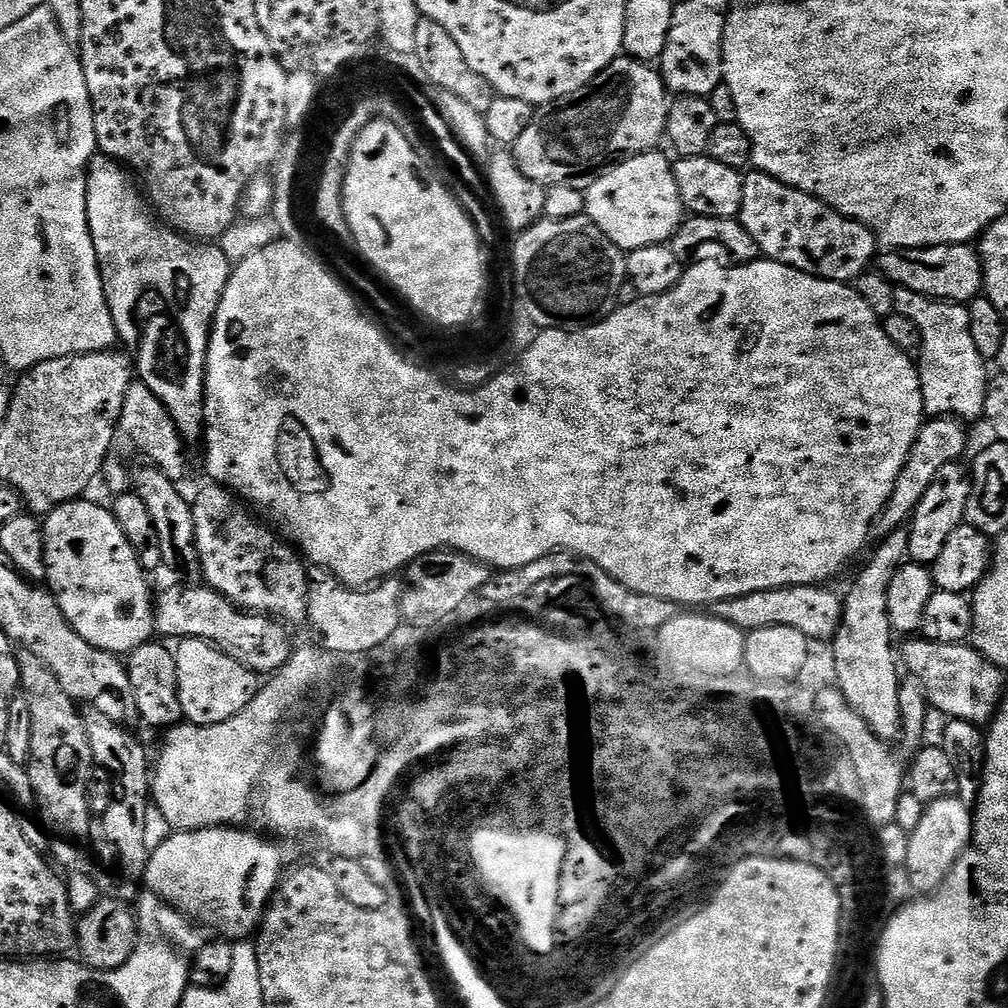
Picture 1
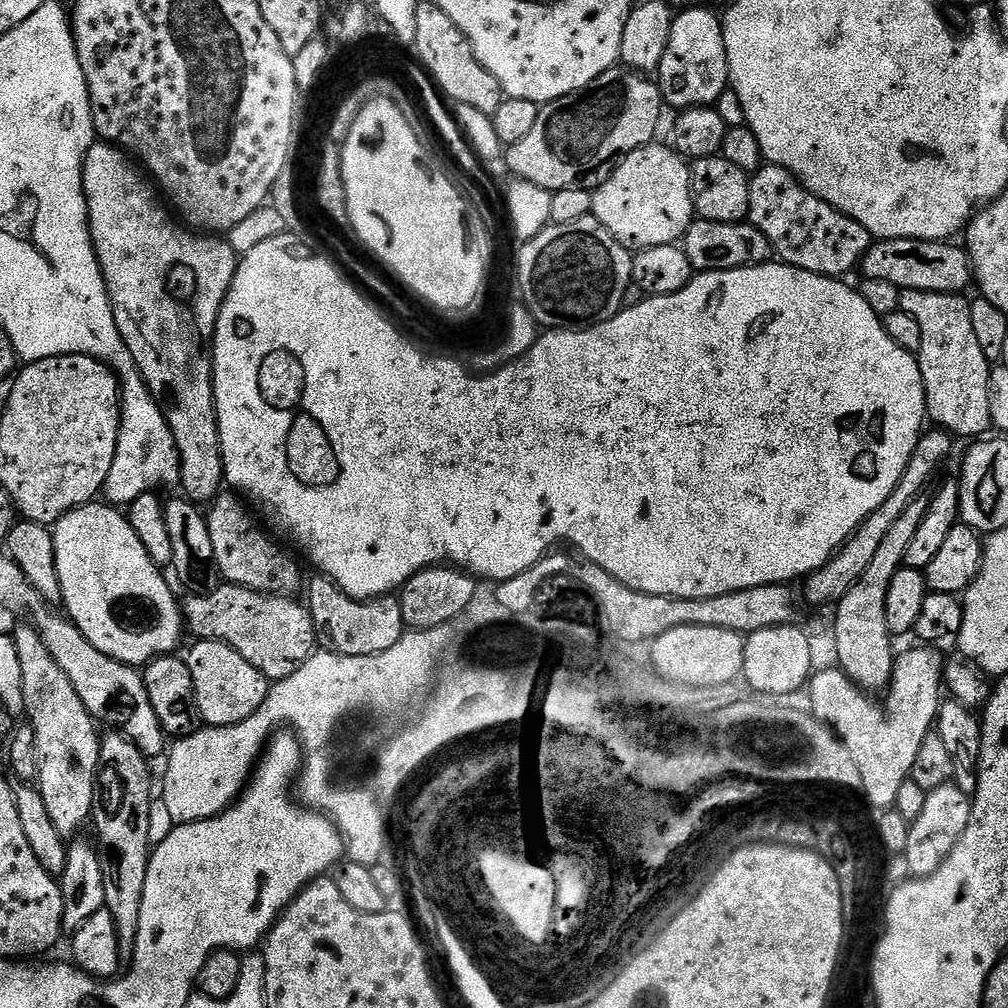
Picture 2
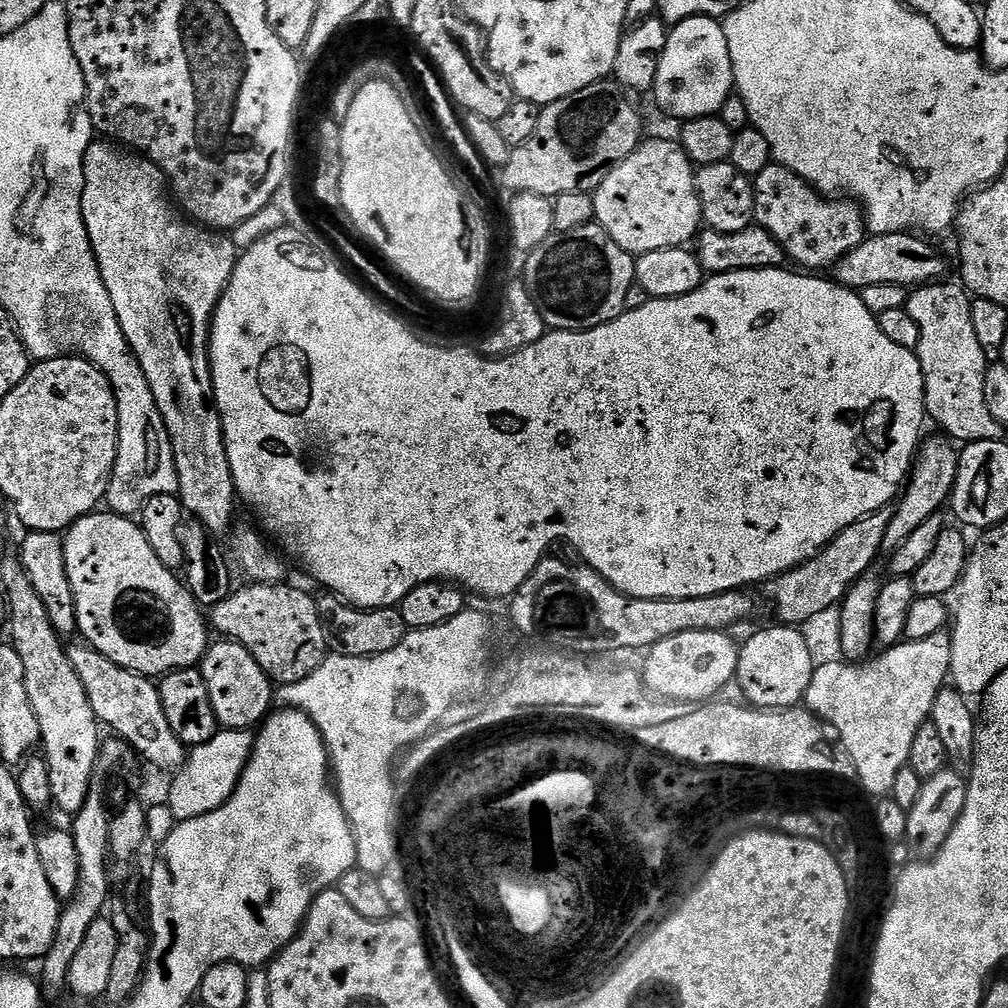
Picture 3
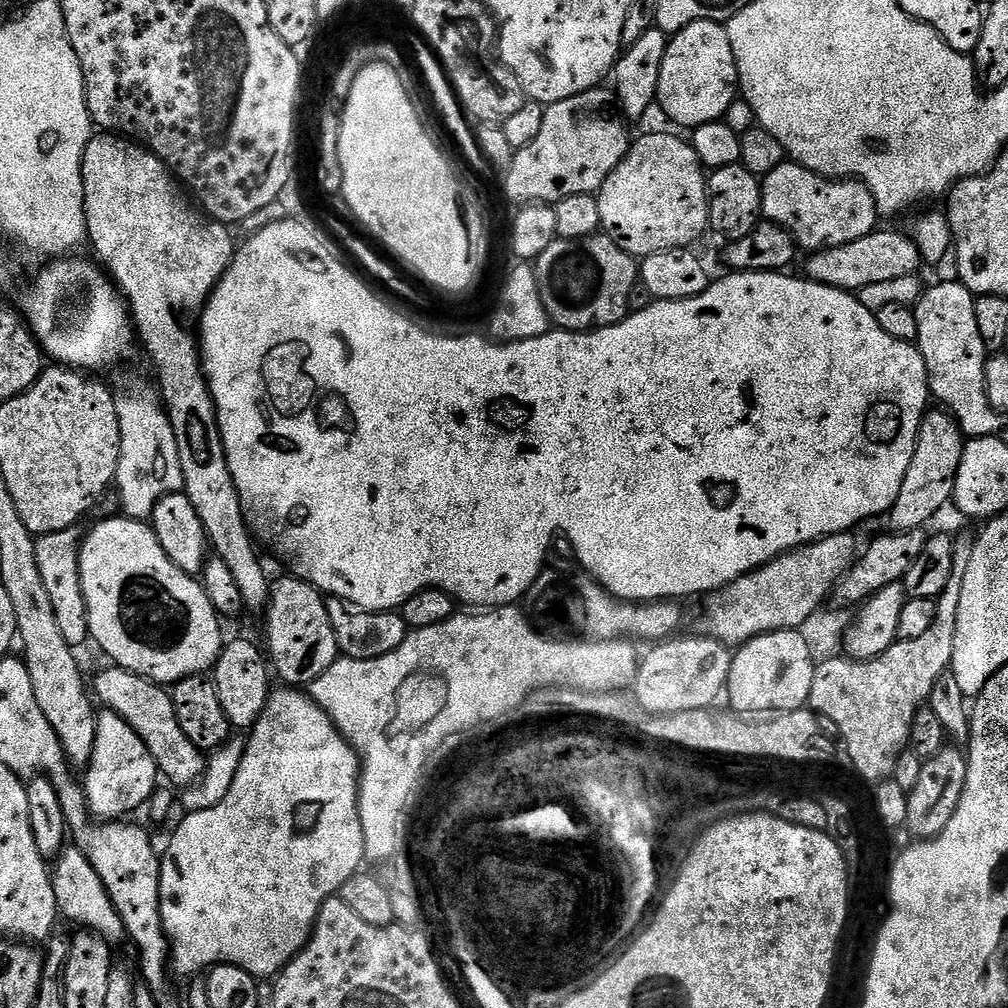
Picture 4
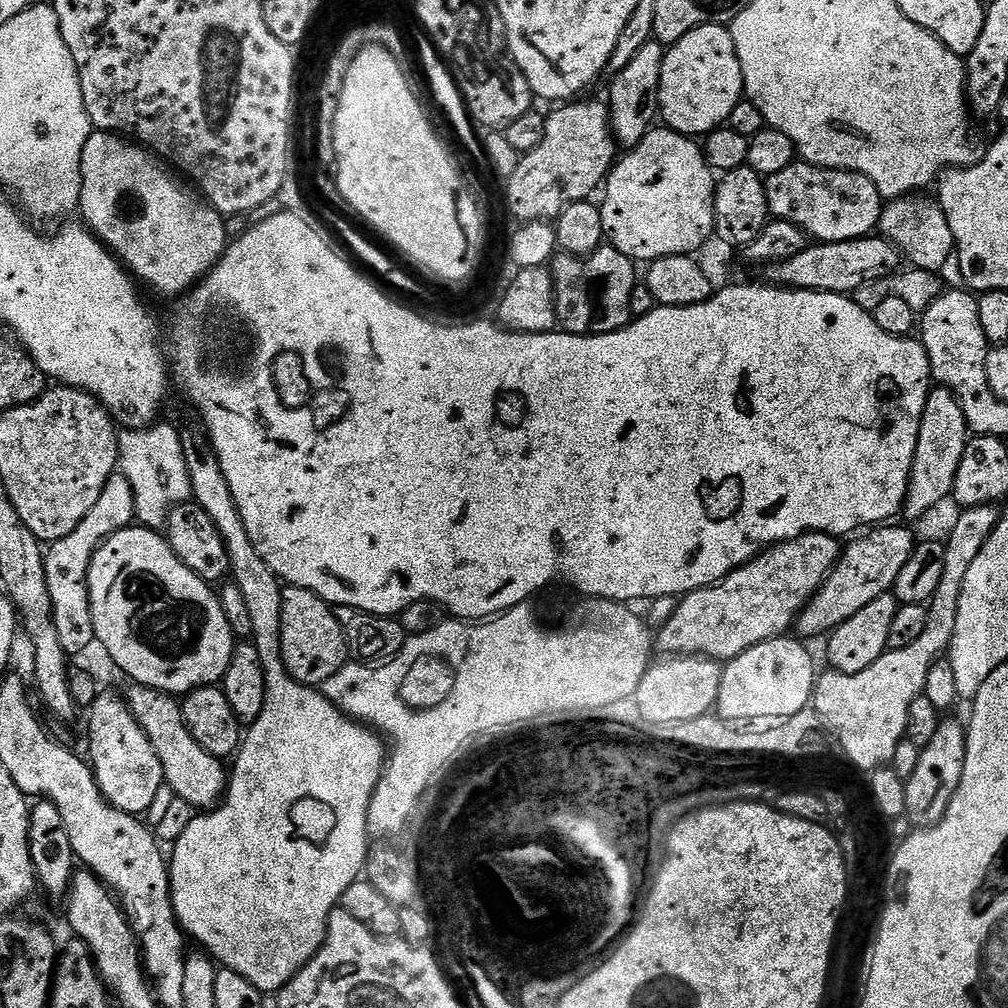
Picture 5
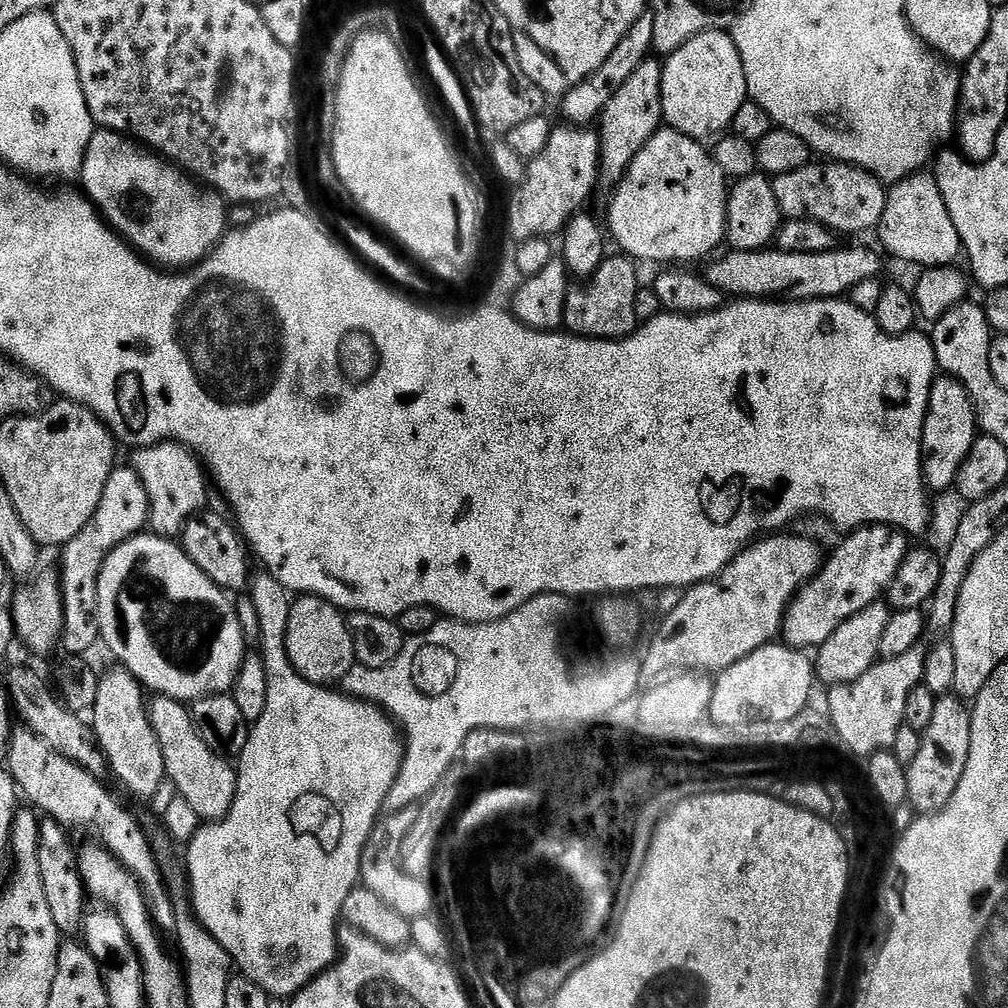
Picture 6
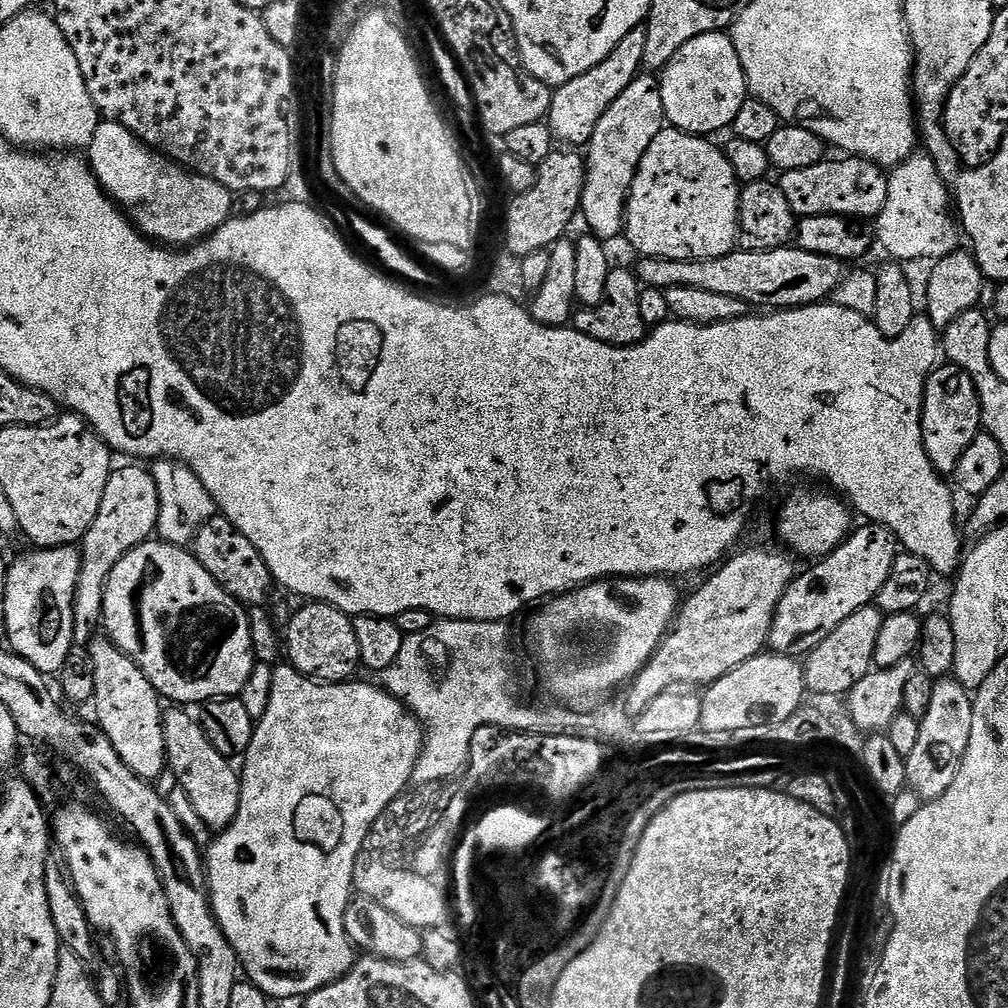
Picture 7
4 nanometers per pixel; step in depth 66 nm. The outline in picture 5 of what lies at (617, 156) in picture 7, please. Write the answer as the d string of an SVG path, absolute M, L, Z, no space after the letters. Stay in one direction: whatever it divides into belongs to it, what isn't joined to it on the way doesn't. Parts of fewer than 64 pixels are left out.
M655 42L642 46L638 54L626 66L626 70L615 73L612 79L612 93L606 96L608 114L612 122L612 134L617 145L627 150L634 147L642 138L651 132L658 120L660 110L660 79L662 78L662 62L666 48Z

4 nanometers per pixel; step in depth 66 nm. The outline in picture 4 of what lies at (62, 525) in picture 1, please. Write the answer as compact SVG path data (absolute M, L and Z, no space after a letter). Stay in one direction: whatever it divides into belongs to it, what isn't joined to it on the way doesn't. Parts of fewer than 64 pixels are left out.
M117 514L113 520L104 520L101 524L96 524L89 530L88 536L83 537L82 543L78 548L80 557L80 581L82 582L82 594L86 598L86 614L88 615L88 634L89 637L109 656L111 663L117 668L124 668L127 672L132 672L136 676L141 676L147 680L153 680L161 686L171 686L187 676L199 676L207 673L215 665L226 645L226 637L220 629L222 617L214 610L210 598L206 594L203 583L197 577L186 574L166 558L166 550L158 542L156 535L152 533L151 527L142 520L130 520L123 515Z

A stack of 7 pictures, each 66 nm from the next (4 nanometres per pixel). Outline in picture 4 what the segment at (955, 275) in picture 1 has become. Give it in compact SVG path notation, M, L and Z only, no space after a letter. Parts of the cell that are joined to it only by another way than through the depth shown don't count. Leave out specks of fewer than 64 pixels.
M883 230L866 234L866 238L858 238L854 242L846 242L846 246L834 246L821 252L813 252L807 259L807 279L831 288L843 288L845 292L853 294L876 282L915 276L920 272L920 266L922 267L919 248L911 235L904 233L903 236L900 232L883 232Z

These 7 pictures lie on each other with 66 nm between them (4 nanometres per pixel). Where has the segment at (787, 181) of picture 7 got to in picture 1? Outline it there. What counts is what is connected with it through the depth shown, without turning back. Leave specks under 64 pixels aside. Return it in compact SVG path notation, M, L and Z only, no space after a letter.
M752 170L744 176L742 210L738 219L742 226L746 226L750 238L754 238L754 242L758 242L761 257L797 268L823 280L833 280L839 284L855 282L861 275L869 271L868 263L872 259L873 263L878 256L876 233L871 232L865 224L838 214L838 210L834 210L826 202L822 202L794 186L786 186L786 182L778 182L778 178L765 172Z

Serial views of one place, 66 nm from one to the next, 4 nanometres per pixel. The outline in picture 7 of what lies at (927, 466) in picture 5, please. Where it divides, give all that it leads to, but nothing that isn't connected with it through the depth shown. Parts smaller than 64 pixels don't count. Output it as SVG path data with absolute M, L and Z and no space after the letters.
M951 362L941 363L933 368L924 384L924 409L920 425L924 449L937 473L955 473L958 458L966 454L966 446L974 442L974 438L982 428L978 394L966 370Z

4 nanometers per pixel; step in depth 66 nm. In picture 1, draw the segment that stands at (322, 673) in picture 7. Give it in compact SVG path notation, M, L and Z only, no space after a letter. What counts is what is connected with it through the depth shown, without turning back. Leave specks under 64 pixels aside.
M188 587L192 588L168 588L161 596L159 593L155 597L159 635L205 640L230 658L240 660L250 671L257 674L275 674L291 659L294 645L288 637L289 629L281 621L237 608L210 587Z

